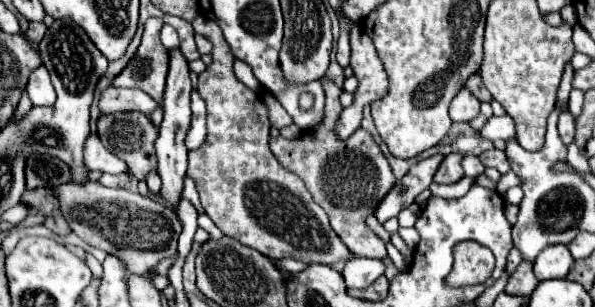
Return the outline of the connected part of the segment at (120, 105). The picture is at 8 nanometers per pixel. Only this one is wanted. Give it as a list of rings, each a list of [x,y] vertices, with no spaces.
[[[107,88],[101,94],[99,108],[101,114],[119,114],[119,112],[141,112],[141,114],[153,114],[161,104],[149,98],[141,90],[133,88]]]

